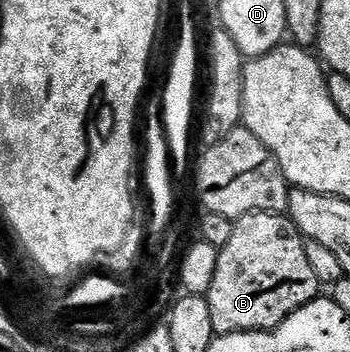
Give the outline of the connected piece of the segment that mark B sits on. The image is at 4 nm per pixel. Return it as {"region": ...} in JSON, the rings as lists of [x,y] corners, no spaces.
{"region":[[[250,213],[234,218],[233,235],[219,249],[217,272],[209,294],[211,318],[216,336],[238,333],[266,333],[275,329],[293,311],[312,304],[321,292],[317,275],[309,263],[307,241],[291,218],[281,213]]]}

